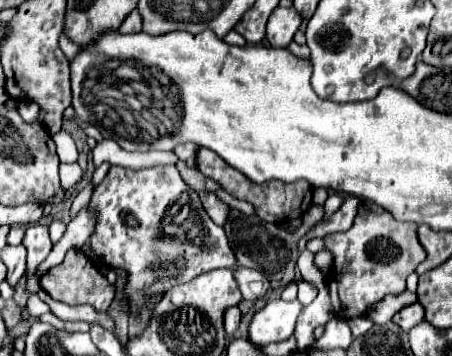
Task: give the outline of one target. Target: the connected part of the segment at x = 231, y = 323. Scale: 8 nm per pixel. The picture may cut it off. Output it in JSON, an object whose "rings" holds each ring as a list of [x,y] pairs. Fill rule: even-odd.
{"rings":[[[232,306],[232,308],[228,308],[228,310],[226,310],[226,314],[224,314],[226,334],[228,334],[228,336],[232,336],[232,334],[236,332],[238,324],[240,324],[240,308],[238,308],[238,306]]]}

